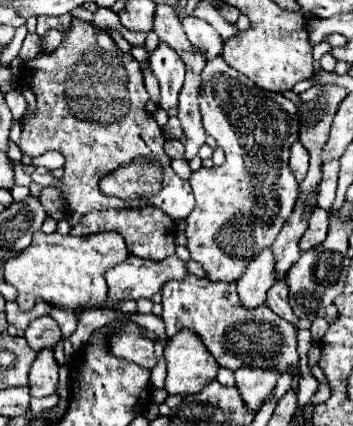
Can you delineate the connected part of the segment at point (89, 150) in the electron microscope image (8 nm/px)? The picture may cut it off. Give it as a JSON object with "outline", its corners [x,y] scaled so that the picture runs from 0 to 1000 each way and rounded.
{"outline":[[[210,42],[198,70],[181,80],[176,103],[153,122],[113,122],[91,141],[68,150],[68,188],[79,211],[102,221],[102,263],[96,277],[74,282],[62,291],[62,319],[51,329],[51,347],[65,364],[88,371],[108,369],[127,357],[156,352],[176,357],[187,371],[181,385],[181,413],[176,413],[176,460],[187,474],[187,488],[221,502],[244,502],[255,493],[300,493],[300,488],[346,488],[368,484],[357,469],[334,469],[323,460],[300,460],[283,451],[278,427],[289,413],[323,404],[340,390],[368,385],[385,371],[419,371],[459,385],[465,399],[465,432],[442,460],[425,460],[414,469],[397,469],[391,479],[442,479],[459,488],[482,512],[510,516],[550,493],[550,455],[538,446],[538,432],[516,423],[482,390],[482,371],[465,357],[465,315],[453,296],[442,291],[436,272],[414,263],[419,216],[408,207],[408,178],[397,146],[380,141],[368,122],[346,122],[323,94],[295,75],[261,61],[244,47]]]}

